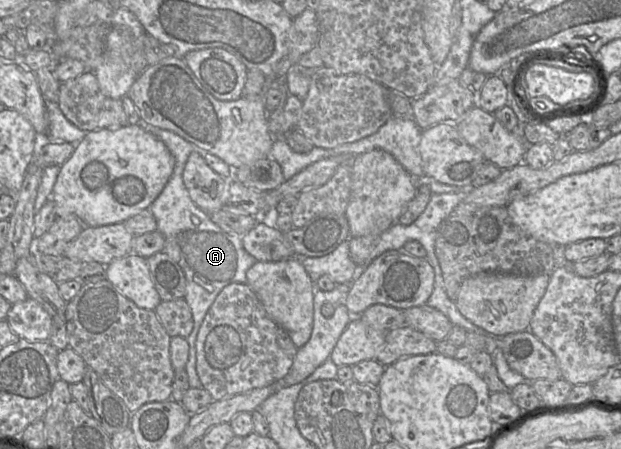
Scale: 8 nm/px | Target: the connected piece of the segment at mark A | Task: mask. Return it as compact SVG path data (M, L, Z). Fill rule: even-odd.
M148 127L149 131L160 139L172 154L175 164L173 173L159 196L149 209L157 222L157 231L165 238L162 252L173 258L185 275L185 296L192 316L193 329L186 338L189 344L189 356L185 365L191 388L201 388L196 371L196 338L201 323L220 291L231 283L246 283L247 270L257 261L242 245L242 236L223 231L211 219L210 215L197 207L191 200L183 182L183 170L190 153L196 146L170 130Z

